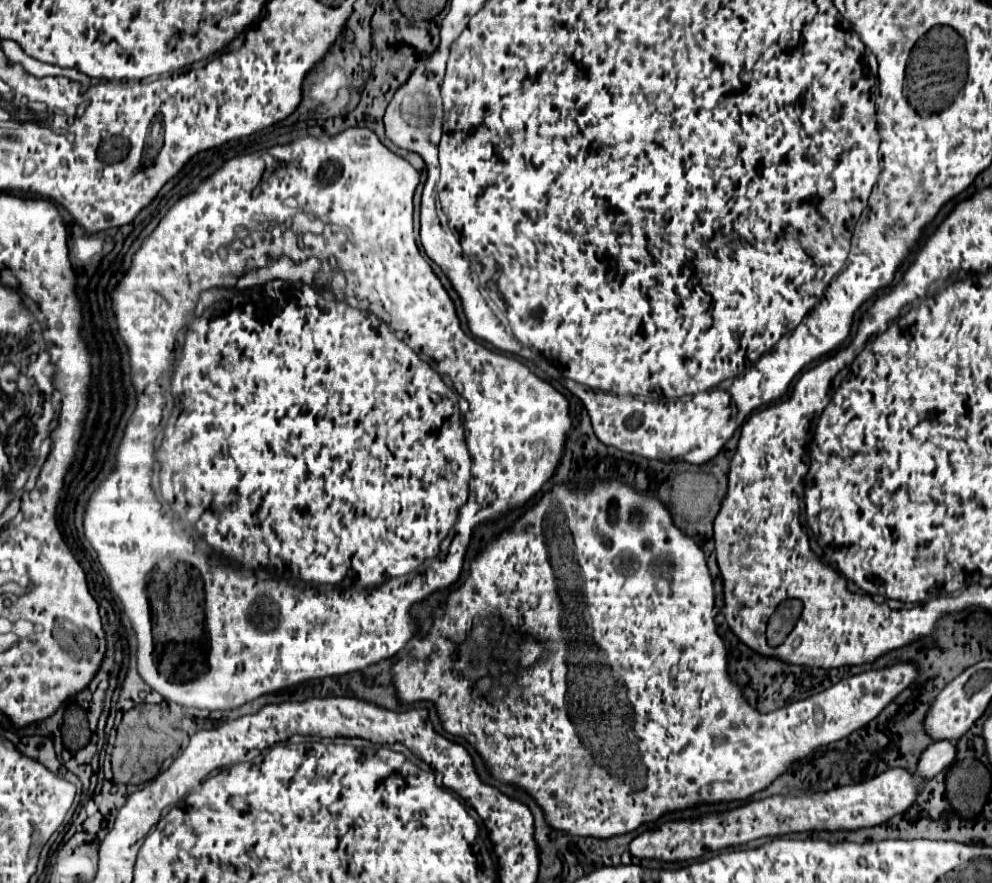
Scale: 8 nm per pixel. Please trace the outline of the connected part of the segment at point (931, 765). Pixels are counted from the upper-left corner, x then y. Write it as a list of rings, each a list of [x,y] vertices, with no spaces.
[[[946,739],[946,741],[936,741],[932,743],[920,757],[916,773],[920,773],[924,779],[932,779],[940,771],[948,769],[956,761],[956,741]]]

